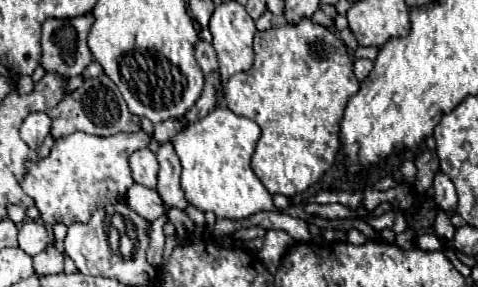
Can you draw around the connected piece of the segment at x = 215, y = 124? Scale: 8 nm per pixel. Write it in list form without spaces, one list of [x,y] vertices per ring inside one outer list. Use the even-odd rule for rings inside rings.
[[[217,107],[207,117],[199,119],[195,123],[185,121],[181,117],[179,119],[167,119],[163,123],[157,123],[155,133],[153,133],[153,139],[159,145],[173,143],[173,149],[181,161],[181,167],[183,167],[181,187],[185,191],[185,199],[193,207],[197,207],[199,211],[211,211],[219,219],[245,219],[253,213],[275,209],[273,201],[271,201],[271,193],[263,187],[263,183],[257,179],[257,175],[253,173],[253,169],[249,165],[259,137],[261,137],[261,129],[255,121],[251,121],[247,117],[239,117],[227,107]]]

